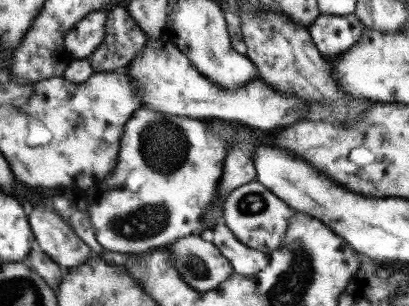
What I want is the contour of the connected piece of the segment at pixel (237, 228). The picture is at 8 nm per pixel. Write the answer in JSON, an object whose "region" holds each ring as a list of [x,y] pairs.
{"region":[[[250,181],[226,195],[222,203],[221,219],[238,242],[268,255],[281,246],[292,215],[294,211],[282,200],[266,190],[259,182]]]}

